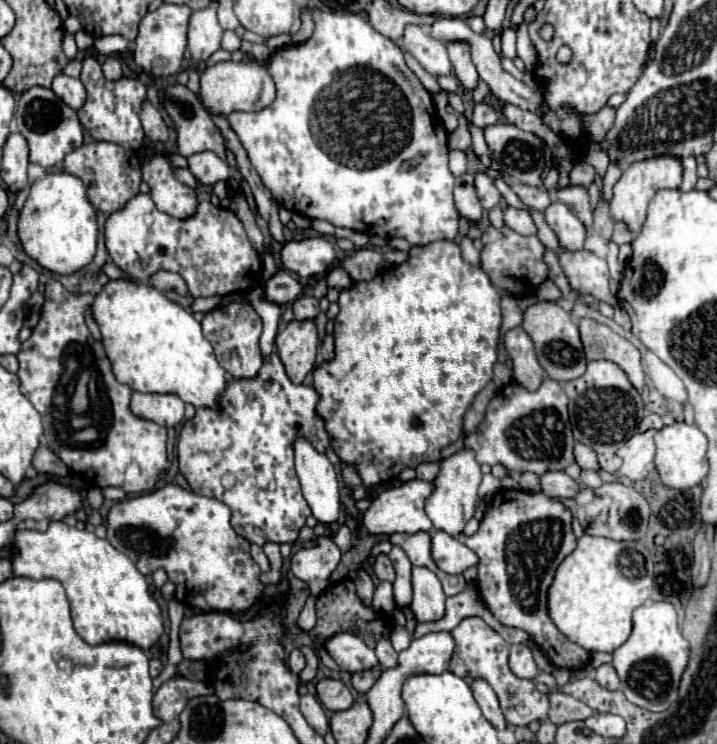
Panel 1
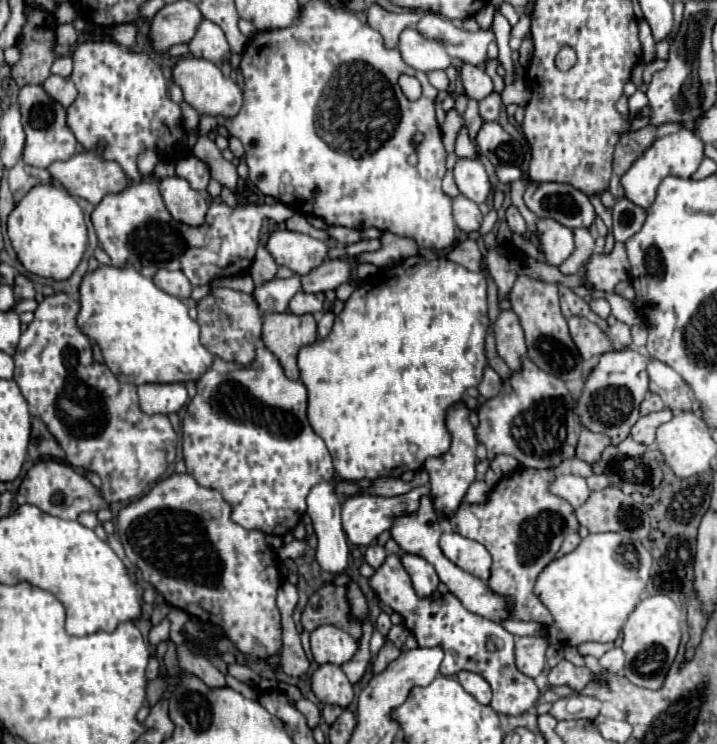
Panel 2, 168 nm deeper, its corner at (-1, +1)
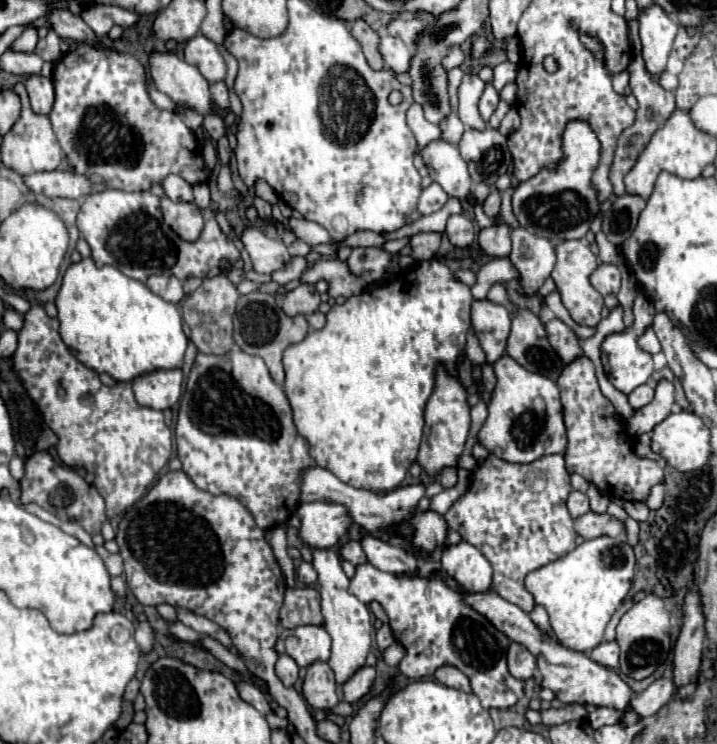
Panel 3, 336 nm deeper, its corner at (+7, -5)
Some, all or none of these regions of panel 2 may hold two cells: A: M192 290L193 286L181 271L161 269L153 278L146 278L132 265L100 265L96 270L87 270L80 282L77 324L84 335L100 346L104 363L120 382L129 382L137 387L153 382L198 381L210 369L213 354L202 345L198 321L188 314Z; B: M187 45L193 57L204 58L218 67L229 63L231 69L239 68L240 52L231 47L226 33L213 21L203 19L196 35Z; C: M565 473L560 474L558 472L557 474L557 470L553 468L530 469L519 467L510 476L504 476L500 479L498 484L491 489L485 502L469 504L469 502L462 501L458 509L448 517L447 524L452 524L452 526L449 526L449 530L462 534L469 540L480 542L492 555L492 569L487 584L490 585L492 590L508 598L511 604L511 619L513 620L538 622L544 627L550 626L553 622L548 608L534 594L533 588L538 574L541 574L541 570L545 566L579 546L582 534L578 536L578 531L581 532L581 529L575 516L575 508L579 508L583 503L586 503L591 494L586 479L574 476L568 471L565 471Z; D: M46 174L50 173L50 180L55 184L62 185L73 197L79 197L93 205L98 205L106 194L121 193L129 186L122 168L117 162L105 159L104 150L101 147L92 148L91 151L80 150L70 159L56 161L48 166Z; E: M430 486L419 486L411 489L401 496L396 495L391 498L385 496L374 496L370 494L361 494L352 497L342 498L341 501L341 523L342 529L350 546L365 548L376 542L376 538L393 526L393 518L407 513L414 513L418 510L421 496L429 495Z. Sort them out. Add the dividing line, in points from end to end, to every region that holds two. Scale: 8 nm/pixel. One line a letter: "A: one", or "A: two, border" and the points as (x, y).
A: two, border (153, 278), (152, 280), (161, 289), (187, 302)
B: one
C: two, border (556, 473), (549, 488), (555, 494), (563, 497), (574, 509)
D: one
E: one

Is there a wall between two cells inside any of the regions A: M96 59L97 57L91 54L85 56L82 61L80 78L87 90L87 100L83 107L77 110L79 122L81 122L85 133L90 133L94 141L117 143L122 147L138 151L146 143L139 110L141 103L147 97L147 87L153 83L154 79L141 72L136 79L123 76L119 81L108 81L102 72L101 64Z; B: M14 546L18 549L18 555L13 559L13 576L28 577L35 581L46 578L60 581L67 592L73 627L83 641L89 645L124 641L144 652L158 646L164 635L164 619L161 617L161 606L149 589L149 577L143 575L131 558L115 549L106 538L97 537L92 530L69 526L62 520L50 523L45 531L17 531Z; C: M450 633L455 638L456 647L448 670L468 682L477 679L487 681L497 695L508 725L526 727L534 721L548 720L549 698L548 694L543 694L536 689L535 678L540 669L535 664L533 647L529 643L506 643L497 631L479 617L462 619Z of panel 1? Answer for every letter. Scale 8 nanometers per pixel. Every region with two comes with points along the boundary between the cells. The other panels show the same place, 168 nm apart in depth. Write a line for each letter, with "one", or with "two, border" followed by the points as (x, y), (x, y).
A: one
B: one
C: two, border (510, 644), (507, 658), (509, 669), (516, 676), (529, 678), (534, 681)

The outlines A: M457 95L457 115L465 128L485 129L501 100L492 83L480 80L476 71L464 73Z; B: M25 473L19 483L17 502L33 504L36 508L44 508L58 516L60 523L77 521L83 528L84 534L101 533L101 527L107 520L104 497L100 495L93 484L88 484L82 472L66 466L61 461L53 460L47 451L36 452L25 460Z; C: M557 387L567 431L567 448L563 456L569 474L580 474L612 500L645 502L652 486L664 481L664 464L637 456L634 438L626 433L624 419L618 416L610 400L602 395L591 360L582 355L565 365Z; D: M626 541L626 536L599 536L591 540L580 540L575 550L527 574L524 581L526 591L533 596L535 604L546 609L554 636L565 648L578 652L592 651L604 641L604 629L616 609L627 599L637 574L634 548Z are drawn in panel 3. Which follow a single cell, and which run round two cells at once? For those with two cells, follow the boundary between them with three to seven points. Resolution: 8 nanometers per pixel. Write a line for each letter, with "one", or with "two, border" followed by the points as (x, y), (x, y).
A: two, border (487, 83), (477, 103), (479, 116), (486, 123)
B: one
C: one
D: one

